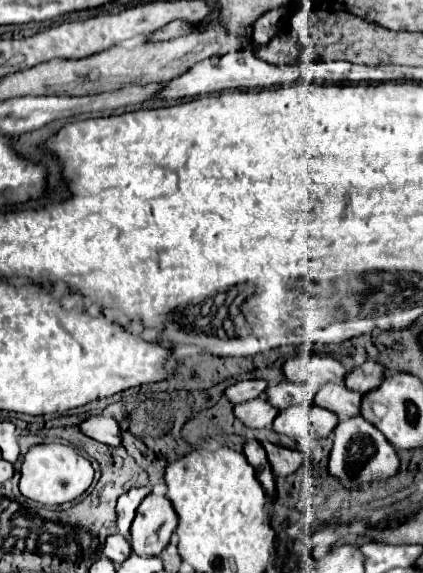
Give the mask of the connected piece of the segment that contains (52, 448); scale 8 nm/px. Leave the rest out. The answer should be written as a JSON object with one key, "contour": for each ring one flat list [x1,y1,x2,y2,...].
{"contour":[[34,444,22,458,20,492,34,502,58,506,78,500,90,488,92,478,94,478,92,464,84,456,80,456,74,448,66,444]]}

